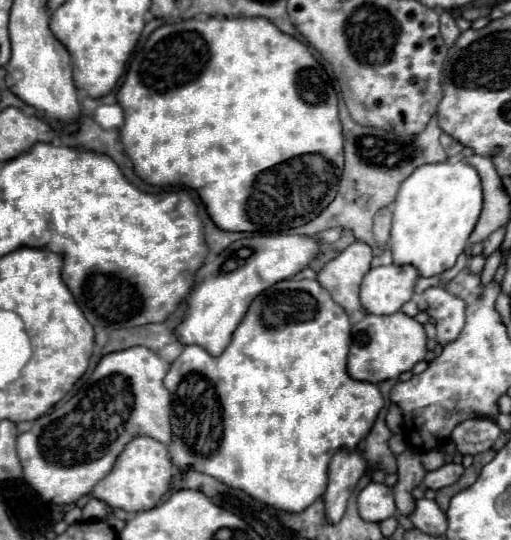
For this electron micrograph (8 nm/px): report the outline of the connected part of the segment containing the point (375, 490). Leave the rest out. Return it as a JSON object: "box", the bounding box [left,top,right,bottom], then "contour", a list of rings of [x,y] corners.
{"box":[358,482,396,522],"contour":[[[370,482],[360,494],[358,494],[358,510],[360,516],[368,522],[382,522],[396,514],[394,494],[392,488],[386,484]]]}

